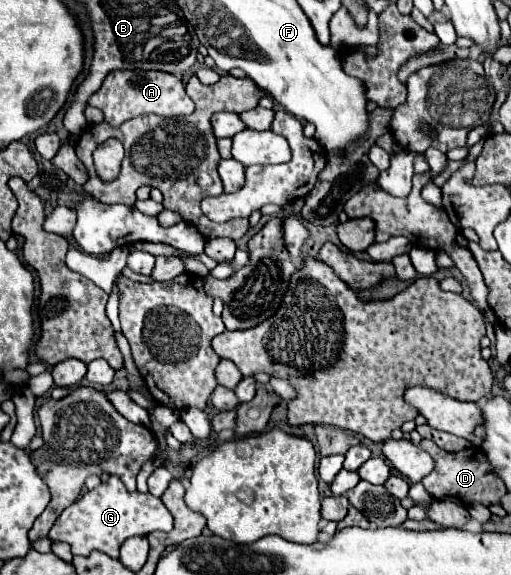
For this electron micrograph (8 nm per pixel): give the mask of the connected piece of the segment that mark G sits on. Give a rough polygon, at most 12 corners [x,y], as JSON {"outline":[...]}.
{"outline":[[118,476],[68,506],[48,538],[118,558],[126,538],[170,532],[160,498]]}

